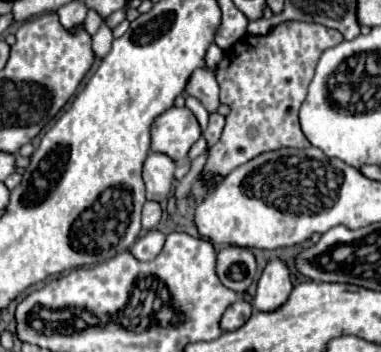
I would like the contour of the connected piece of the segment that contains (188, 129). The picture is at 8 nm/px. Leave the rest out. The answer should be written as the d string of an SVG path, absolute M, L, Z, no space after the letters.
M169 108L151 128L151 150L171 156L175 162L187 158L189 148L201 136L197 132L197 118L189 108Z

